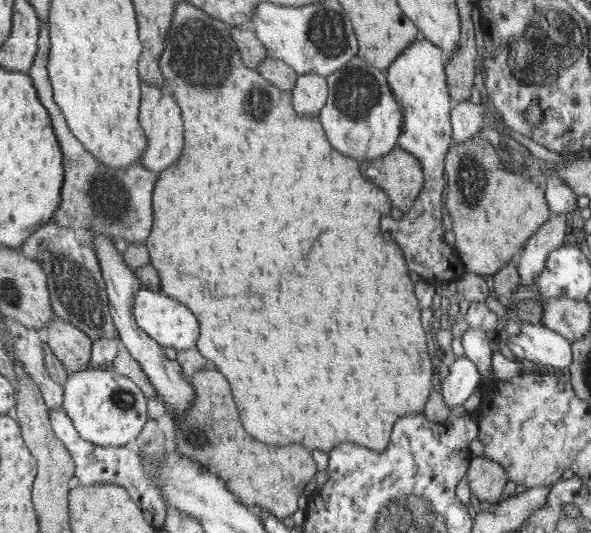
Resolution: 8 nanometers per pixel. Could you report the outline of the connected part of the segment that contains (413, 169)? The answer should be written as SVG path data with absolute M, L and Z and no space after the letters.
M397 146L371 164L378 170L373 182L389 194L397 209L408 212L426 184L424 167L419 158Z

